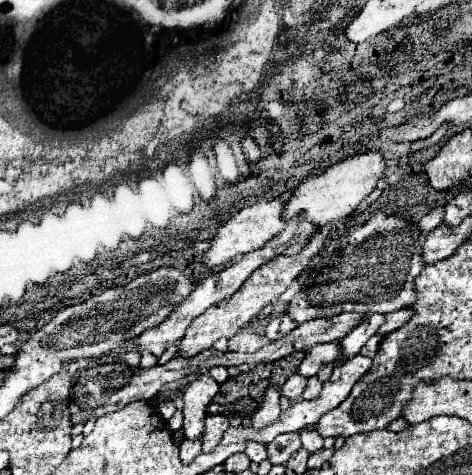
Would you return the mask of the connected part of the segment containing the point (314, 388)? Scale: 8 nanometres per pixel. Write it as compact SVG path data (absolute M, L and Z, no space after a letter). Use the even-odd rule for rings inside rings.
M310 376L310 378L308 378L308 386L306 386L306 390L304 390L304 398L306 398L306 400L312 400L314 396L320 394L320 390L322 390L322 382L320 382L316 376Z

